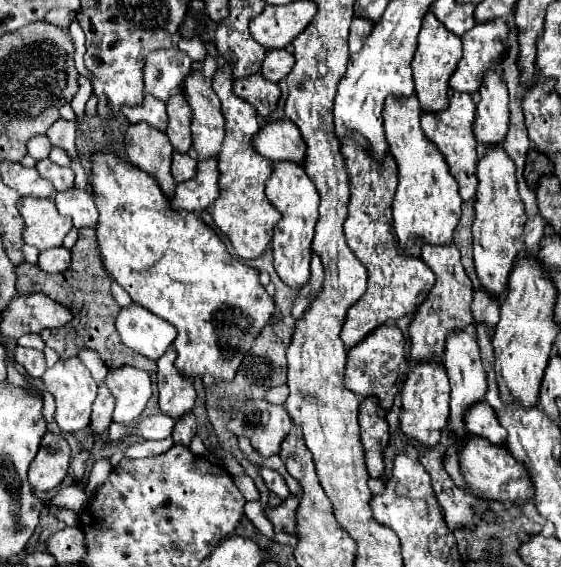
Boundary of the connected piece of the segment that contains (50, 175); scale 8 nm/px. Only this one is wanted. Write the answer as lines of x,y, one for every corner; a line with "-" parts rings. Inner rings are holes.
41,159
41,161
37,161
37,171
43,179
51,181
57,191
67,191
73,187
75,175
69,167
59,167
49,159

